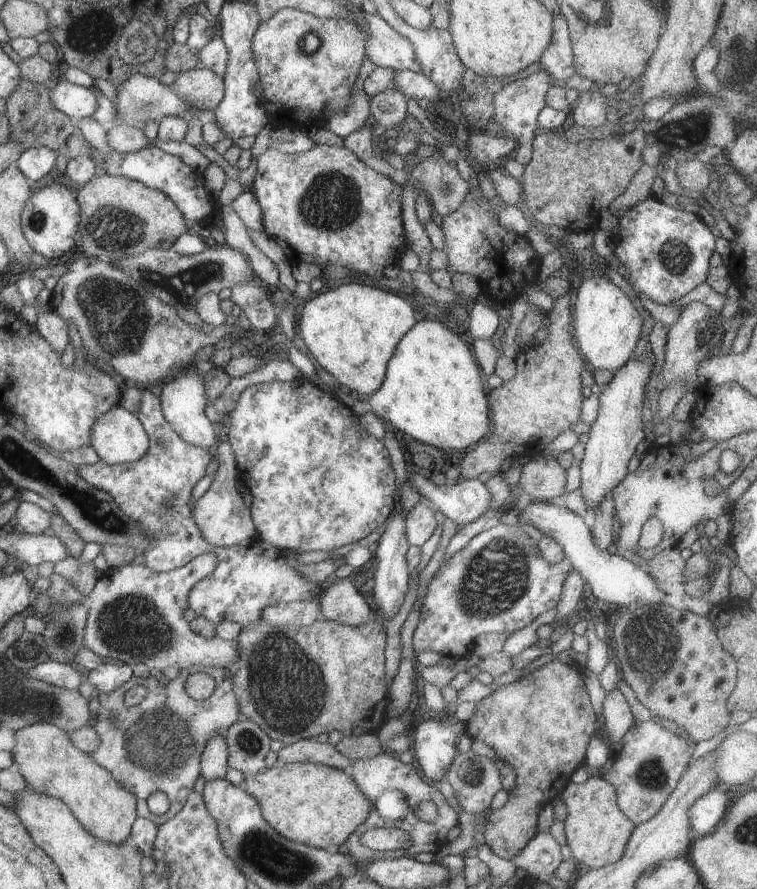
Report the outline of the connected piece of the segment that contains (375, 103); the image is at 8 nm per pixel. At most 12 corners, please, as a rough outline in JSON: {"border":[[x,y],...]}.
{"border":[[396,88],[371,97],[372,122],[389,132],[407,118],[408,99]]}

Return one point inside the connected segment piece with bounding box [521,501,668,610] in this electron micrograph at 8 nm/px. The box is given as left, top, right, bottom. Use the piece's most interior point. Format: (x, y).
(611, 578)

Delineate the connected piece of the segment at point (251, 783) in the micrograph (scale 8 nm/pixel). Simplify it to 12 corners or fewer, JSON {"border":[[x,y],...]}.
{"border":[[284,764],[241,789],[290,840],[335,851],[374,808],[346,770]]}

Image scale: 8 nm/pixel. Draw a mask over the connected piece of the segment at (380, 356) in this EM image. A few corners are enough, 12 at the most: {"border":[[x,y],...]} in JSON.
{"border":[[341,283],[306,300],[298,338],[364,398],[416,324],[410,302]]}

